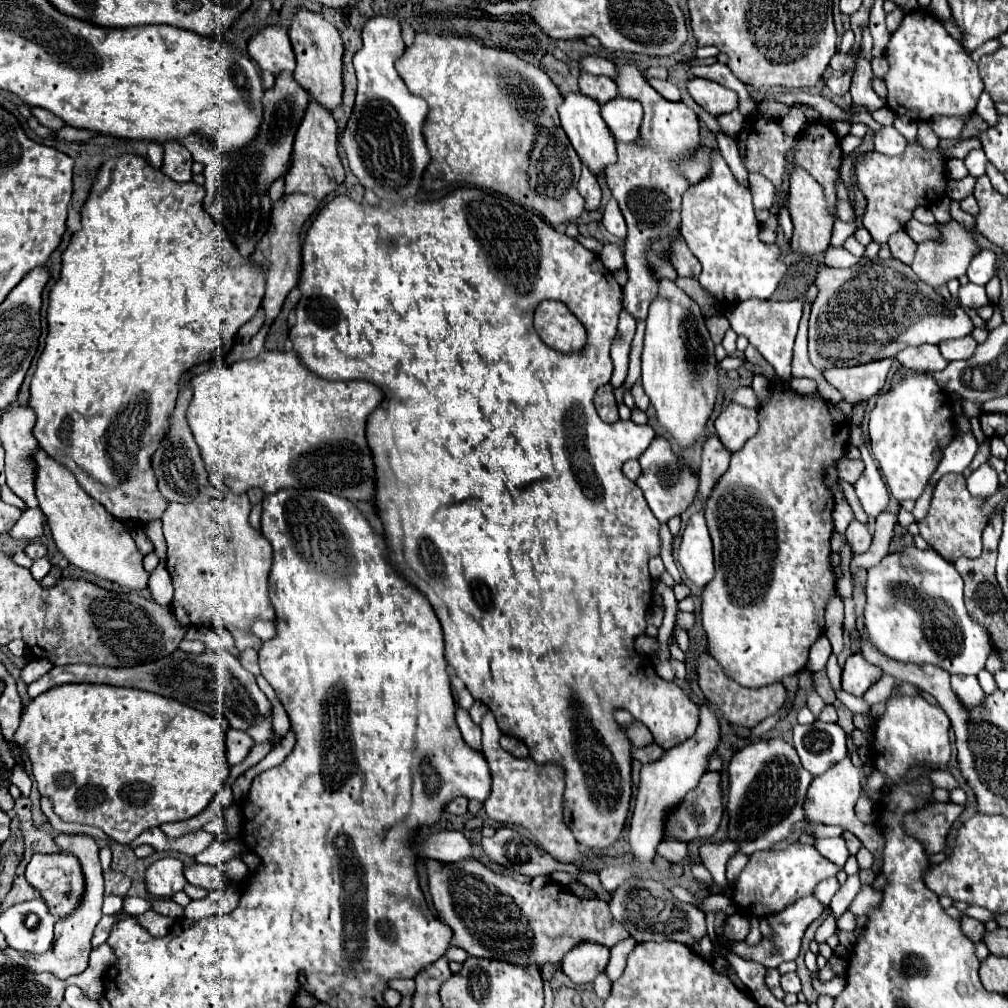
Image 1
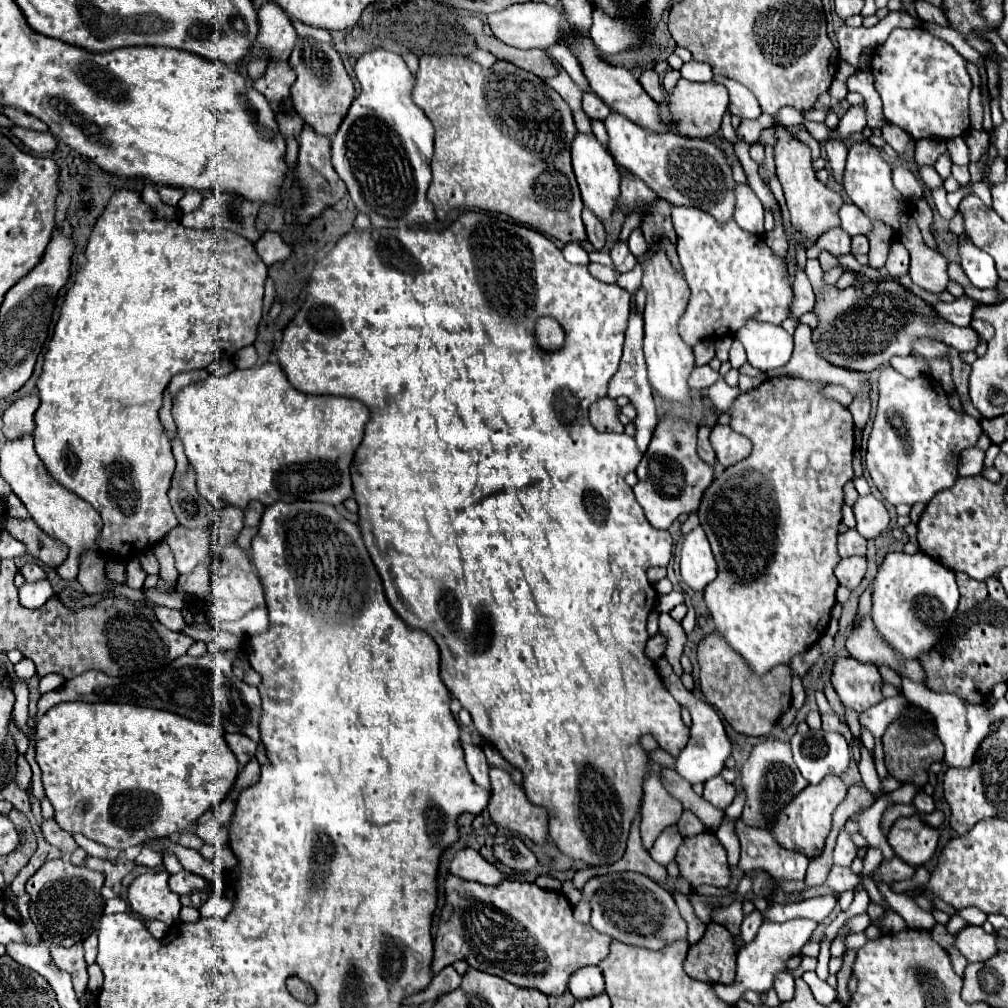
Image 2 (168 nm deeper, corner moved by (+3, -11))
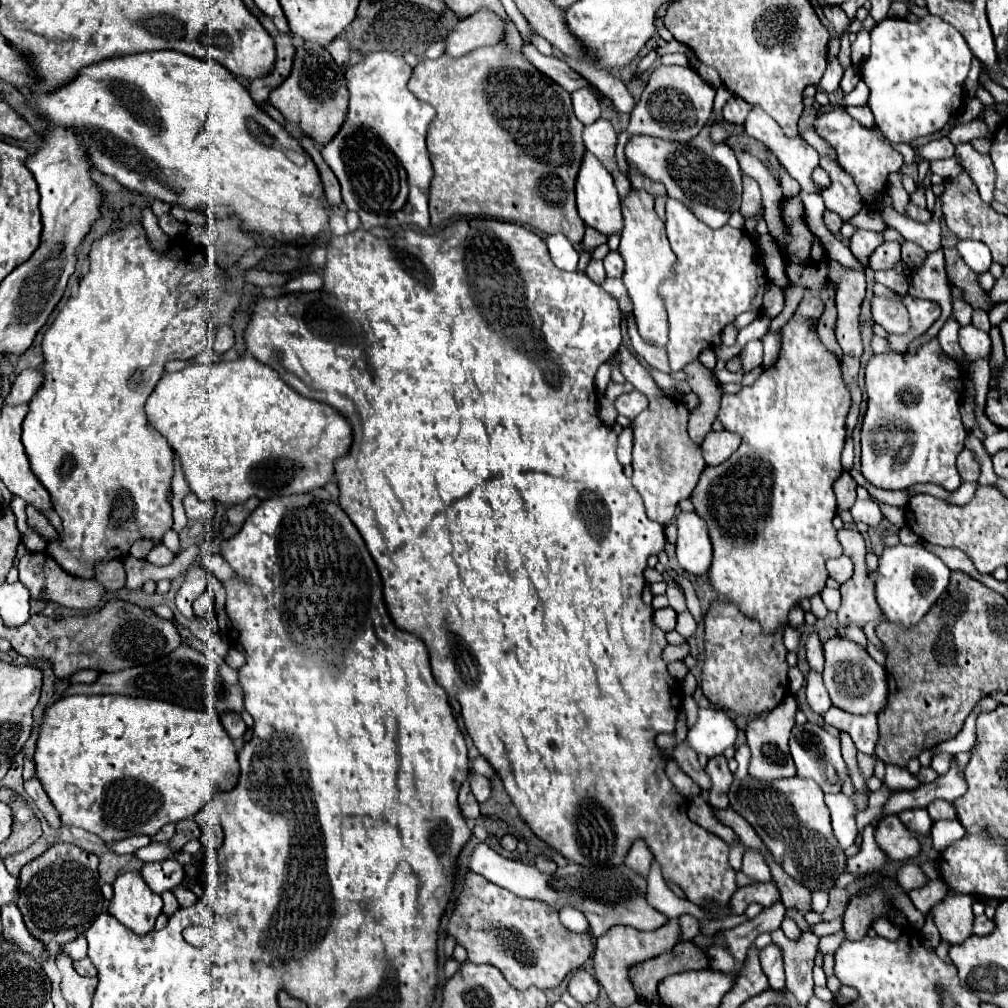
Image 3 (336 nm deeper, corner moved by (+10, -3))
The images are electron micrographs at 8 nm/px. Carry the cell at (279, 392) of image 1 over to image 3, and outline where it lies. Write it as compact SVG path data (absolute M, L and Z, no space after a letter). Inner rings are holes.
M251 356L239 358L239 360L231 360L231 362L219 362L219 364L193 364L193 366L185 368L185 370L165 374L157 382L153 394L149 396L149 400L145 404L145 412L147 412L147 420L149 420L151 428L157 430L159 434L163 434L167 438L167 442L171 444L171 448L177 452L181 468L183 468L183 474L185 474L185 480L189 482L191 490L203 502L217 500L217 502L225 502L225 504L241 504L251 496L257 496L259 500L267 500L271 496L279 496L279 494L301 494L301 492L311 492L315 488L323 488L335 476L335 470L333 470L335 458L345 456L349 452L349 448L351 448L351 426L335 408L331 408L331 406L327 406L323 402L305 398L299 392L291 390L271 366L259 362L259 360L251 358Z

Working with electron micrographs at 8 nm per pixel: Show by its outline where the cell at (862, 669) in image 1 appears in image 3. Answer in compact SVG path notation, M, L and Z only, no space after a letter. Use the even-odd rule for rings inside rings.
M843 636L829 638L823 644L823 650L825 650L823 680L833 706L849 714L879 714L887 704L885 668L879 666L861 644Z

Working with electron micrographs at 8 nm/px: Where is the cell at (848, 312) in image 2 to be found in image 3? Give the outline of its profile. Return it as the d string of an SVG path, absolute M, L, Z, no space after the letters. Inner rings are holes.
M973 324L963 326L959 330L959 344L965 352L967 362L975 362L977 358L989 358L991 356L991 338L987 332L981 332Z

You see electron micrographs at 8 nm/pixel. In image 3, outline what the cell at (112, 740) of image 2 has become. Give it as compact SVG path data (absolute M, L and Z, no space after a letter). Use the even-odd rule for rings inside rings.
M75 694L75 696L63 696L59 700L55 700L45 710L45 722L41 726L41 734L39 734L39 740L37 740L37 750L35 750L33 762L35 762L37 778L41 780L47 796L51 798L53 806L57 808L57 812L61 816L61 822L65 826L77 826L77 828L83 828L87 832L93 832L103 842L107 842L107 840L123 840L123 838L129 838L129 836L135 836L135 834L155 836L165 824L179 822L179 820L195 816L211 800L211 796L215 792L233 790L237 786L237 780L239 780L237 748L235 748L235 742L231 740L231 736L221 726L221 720L219 720L219 714L215 712L215 708L187 710L187 708L173 706L173 704L161 702L161 700L127 698L127 696L111 696L111 694L105 694L105 696Z

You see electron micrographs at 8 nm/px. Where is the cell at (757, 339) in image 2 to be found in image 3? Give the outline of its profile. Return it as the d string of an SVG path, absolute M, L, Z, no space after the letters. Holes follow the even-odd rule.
M753 340L749 342L741 352L739 352L739 358L741 358L741 374L747 374L751 372L753 368L761 366L761 360L763 360L763 344L761 340Z

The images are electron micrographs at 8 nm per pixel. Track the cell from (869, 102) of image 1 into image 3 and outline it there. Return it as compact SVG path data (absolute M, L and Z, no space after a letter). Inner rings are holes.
M823 6L823 14L827 16L827 20L835 26L837 36L841 36L849 24L849 18L845 16L845 12L841 10L841 6Z

